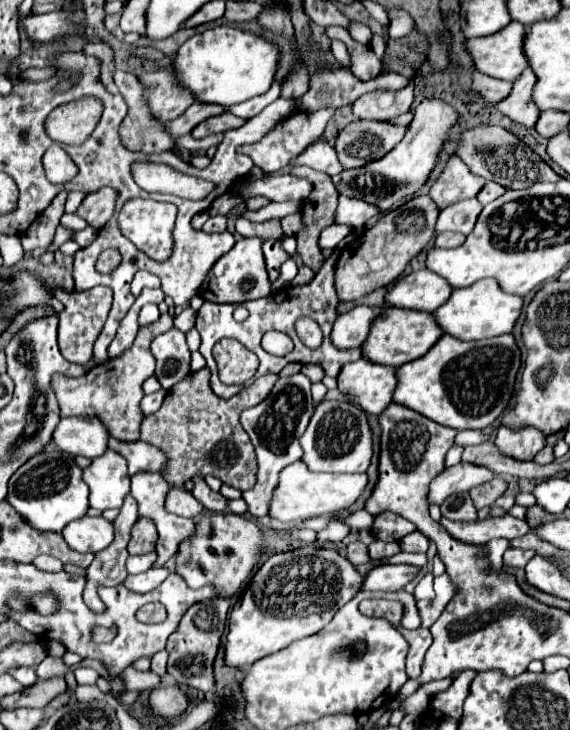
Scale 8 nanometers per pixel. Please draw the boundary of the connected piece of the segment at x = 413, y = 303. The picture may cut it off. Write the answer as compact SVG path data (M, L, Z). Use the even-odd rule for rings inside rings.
M430 269L412 271L400 277L386 293L386 301L400 309L434 311L450 299L452 287L444 277Z

